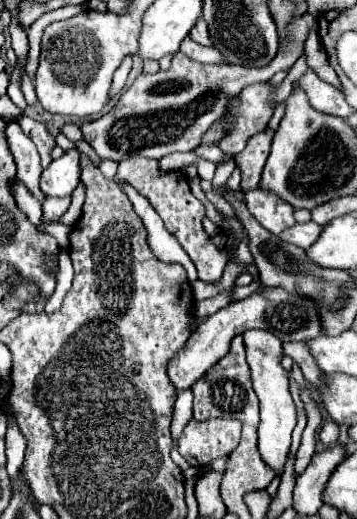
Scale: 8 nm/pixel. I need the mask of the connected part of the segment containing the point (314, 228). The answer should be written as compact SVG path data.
M314 221L296 223L296 225L290 227L288 231L284 231L284 233L280 235L280 239L286 241L286 243L294 243L294 245L306 249L306 247L310 247L310 243L314 243L314 239L318 239L318 235L322 233L322 229L324 229L324 227L320 227L320 225L314 223Z

